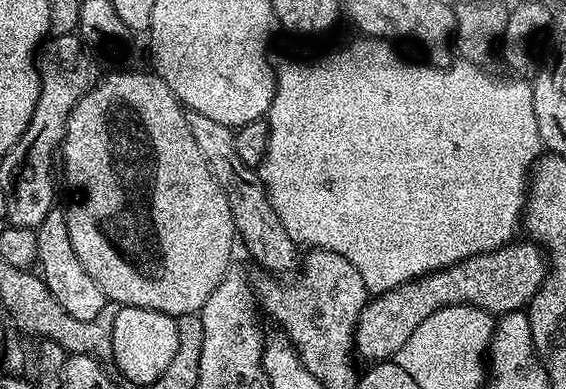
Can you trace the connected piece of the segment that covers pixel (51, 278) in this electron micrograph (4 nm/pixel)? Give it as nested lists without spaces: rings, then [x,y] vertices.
[[[53,208],[46,216],[46,220],[42,220],[42,224],[35,227],[35,231],[38,240],[36,257],[38,273],[44,279],[46,288],[50,288],[54,300],[58,300],[58,304],[62,304],[62,308],[66,308],[66,312],[70,312],[70,316],[75,316],[77,320],[94,320],[94,316],[104,314],[106,310],[104,293],[102,288],[98,288],[98,284],[94,284],[90,272],[82,268],[70,244],[70,232],[66,228],[64,210]]]

